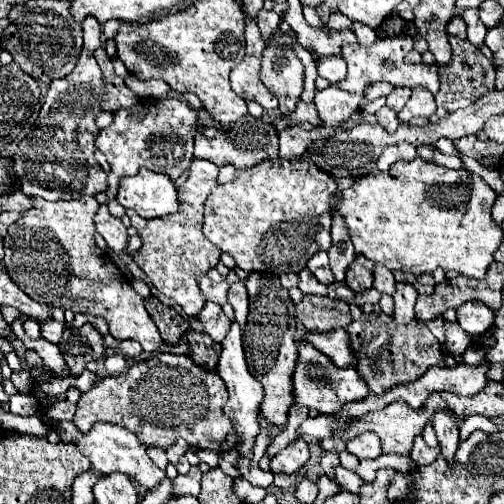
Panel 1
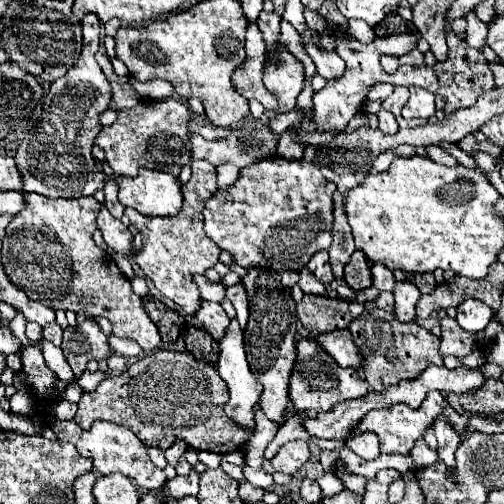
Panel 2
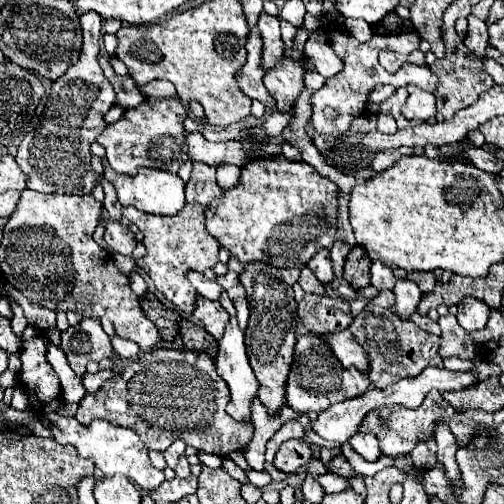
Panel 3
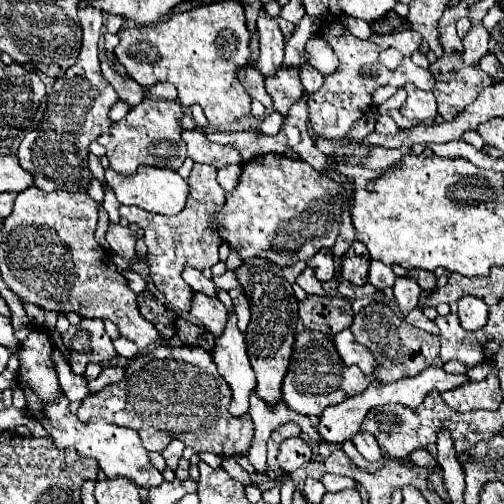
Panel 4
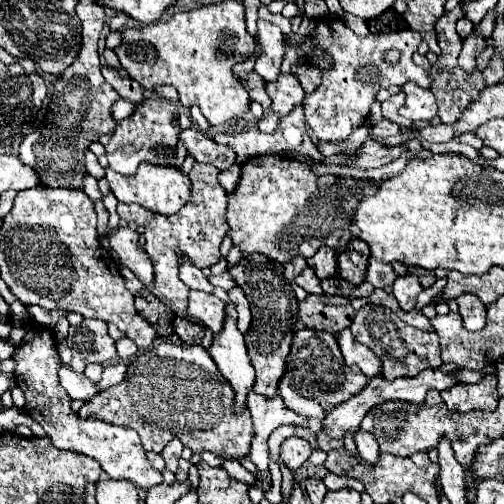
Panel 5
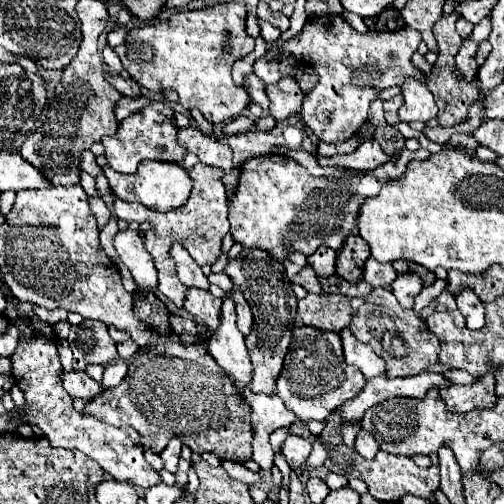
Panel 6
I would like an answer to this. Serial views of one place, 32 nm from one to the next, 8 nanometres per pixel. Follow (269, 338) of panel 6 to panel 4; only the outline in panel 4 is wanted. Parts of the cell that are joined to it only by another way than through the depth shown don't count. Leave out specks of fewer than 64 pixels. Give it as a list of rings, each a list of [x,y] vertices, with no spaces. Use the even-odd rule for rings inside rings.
[[[246,260],[238,270],[236,270],[240,286],[246,290],[248,302],[250,302],[250,324],[246,330],[246,346],[248,346],[248,356],[250,364],[256,372],[258,386],[256,394],[268,404],[276,406],[282,400],[282,380],[288,372],[290,356],[292,356],[292,346],[296,338],[296,326],[298,326],[298,302],[294,298],[292,286],[284,280],[282,268],[268,260]]]

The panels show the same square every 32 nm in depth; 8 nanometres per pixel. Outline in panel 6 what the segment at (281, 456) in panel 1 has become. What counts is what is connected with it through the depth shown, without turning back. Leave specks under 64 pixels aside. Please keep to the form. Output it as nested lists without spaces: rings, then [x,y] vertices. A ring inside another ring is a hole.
[[[288,436],[282,444],[282,456],[286,458],[286,462],[290,464],[292,470],[300,468],[306,462],[306,458],[310,456],[310,452],[312,452],[312,444],[300,436]]]

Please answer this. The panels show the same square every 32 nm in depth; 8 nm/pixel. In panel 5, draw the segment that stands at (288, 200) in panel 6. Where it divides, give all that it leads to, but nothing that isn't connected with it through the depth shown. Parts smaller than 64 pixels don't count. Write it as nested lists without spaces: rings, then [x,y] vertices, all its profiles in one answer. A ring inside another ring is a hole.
[[[256,156],[242,164],[242,176],[232,194],[228,194],[228,206],[226,206],[226,222],[228,232],[226,236],[232,240],[236,248],[240,248],[242,254],[264,254],[270,260],[278,264],[286,264],[294,256],[310,258],[316,254],[318,248],[322,248],[322,242],[328,248],[336,248],[342,230],[346,226],[346,216],[354,214],[358,204],[358,192],[374,194],[376,182],[366,182],[364,186],[358,186],[354,178],[336,178],[336,176],[316,176],[312,168],[304,162],[298,162],[292,156]]]

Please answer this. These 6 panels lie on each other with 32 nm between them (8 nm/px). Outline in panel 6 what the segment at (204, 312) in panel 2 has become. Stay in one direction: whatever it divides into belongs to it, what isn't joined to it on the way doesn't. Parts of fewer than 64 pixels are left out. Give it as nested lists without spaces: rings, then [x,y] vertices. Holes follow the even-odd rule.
[[[190,288],[186,292],[184,310],[194,318],[198,318],[198,322],[208,326],[210,330],[216,330],[220,326],[220,308],[222,308],[222,300],[206,290]]]

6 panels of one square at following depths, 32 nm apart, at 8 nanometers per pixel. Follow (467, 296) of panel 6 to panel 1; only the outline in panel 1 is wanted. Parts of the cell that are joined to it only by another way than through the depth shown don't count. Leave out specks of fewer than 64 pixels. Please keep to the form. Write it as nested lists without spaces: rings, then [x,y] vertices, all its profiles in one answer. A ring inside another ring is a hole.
[[[466,302],[458,308],[458,324],[470,336],[482,336],[494,326],[494,312],[480,302]]]

